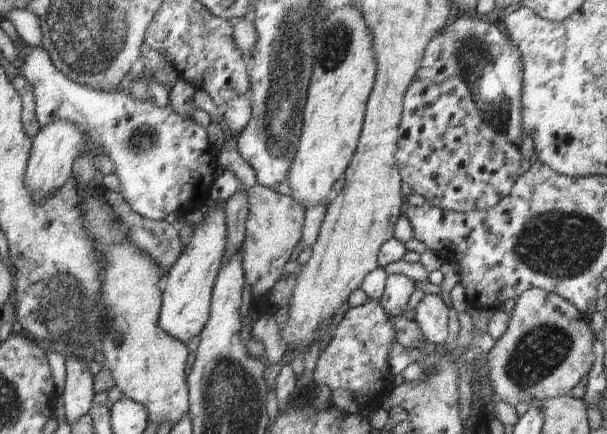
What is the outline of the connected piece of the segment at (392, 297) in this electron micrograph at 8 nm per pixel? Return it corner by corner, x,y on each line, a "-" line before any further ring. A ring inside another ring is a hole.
388,274
385,290
378,300
390,316
409,316
407,303
415,289
414,282
408,277

